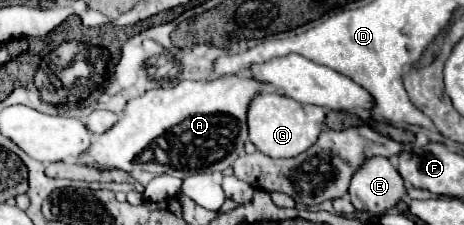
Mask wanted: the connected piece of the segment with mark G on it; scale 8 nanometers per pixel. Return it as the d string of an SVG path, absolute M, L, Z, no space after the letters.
M261 91L251 101L251 107L247 113L249 139L261 153L269 157L295 157L315 145L317 137L323 131L325 115L327 111L319 105L307 105L307 103L299 103L285 95Z

